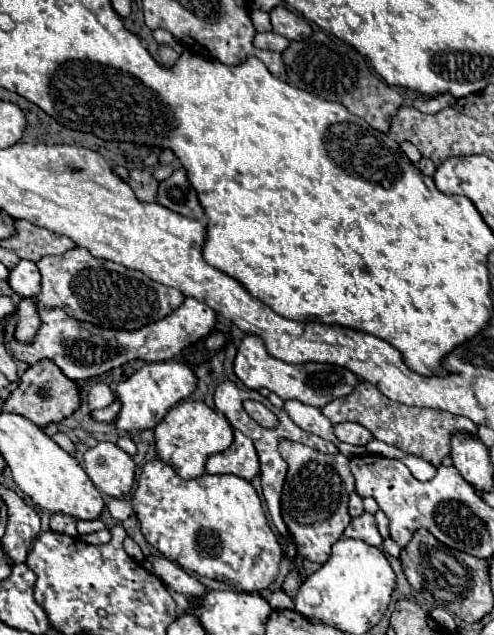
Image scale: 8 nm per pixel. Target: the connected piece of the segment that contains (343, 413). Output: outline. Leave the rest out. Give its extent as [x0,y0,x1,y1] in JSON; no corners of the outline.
[323,381,477,465]

